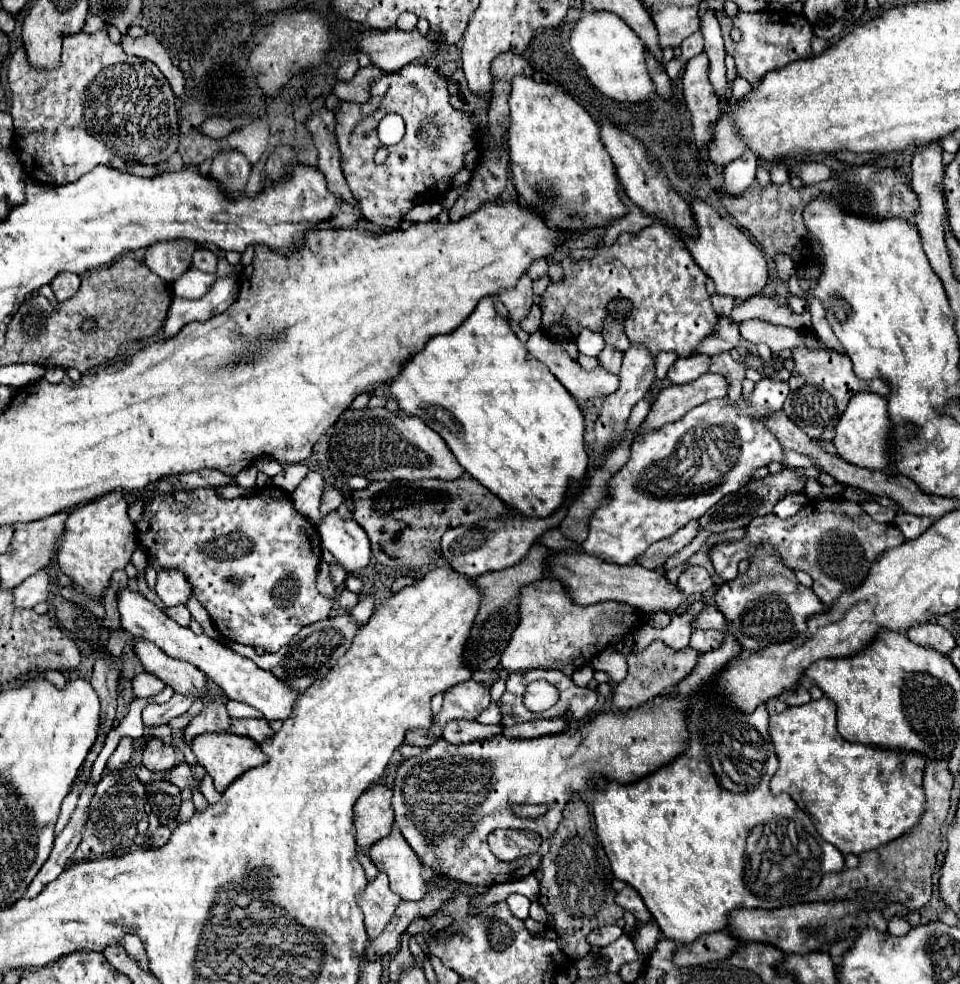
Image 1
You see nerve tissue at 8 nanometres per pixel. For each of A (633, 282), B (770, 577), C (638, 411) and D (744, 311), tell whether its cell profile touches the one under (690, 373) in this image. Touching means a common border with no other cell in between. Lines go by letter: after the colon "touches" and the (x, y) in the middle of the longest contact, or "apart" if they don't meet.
A: touches (687, 356)
B: apart
C: apart
D: apart

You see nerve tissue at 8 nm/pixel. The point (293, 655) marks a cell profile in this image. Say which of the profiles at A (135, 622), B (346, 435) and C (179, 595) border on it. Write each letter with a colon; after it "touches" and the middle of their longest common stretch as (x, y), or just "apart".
A: touches (270, 672)
B: apart
C: apart

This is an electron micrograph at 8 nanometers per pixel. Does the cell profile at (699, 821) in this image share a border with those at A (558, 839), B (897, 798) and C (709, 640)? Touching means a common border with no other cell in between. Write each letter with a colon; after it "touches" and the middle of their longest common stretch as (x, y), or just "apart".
A: touches (599, 842)
B: touches (792, 798)
C: touches (711, 630)

